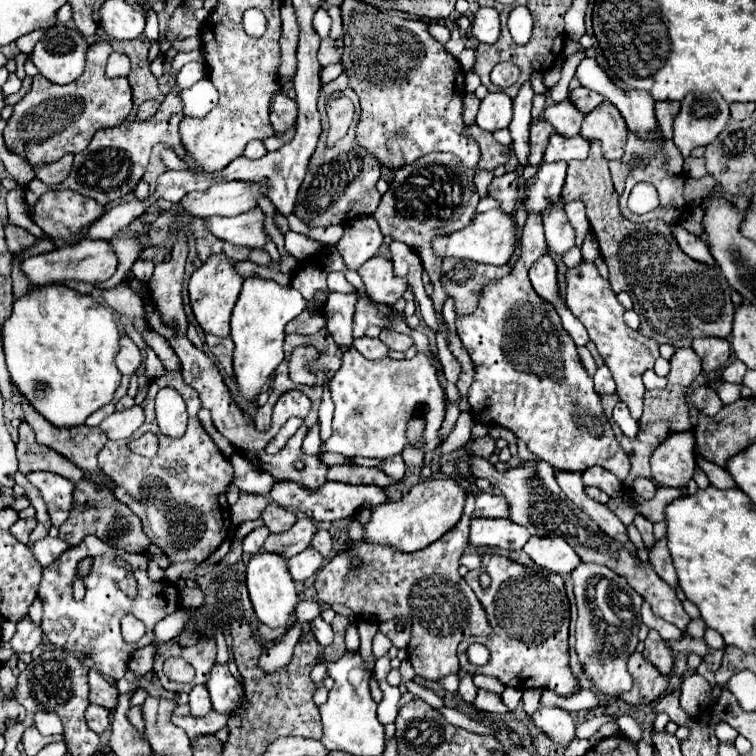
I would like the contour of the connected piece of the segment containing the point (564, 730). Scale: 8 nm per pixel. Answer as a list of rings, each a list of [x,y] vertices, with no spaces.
[[[539,706],[537,712],[531,716],[535,726],[541,728],[557,746],[569,746],[575,738],[575,724],[569,712],[557,706]]]

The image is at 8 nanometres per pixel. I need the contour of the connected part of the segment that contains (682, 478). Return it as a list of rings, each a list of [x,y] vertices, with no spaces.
[[[695,430],[673,432],[653,452],[653,480],[661,486],[685,488],[695,474]]]

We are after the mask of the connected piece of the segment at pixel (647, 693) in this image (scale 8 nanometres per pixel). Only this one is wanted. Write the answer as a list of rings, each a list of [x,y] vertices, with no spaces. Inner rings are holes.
[[[641,652],[631,654],[629,674],[633,678],[633,688],[621,696],[621,700],[627,704],[651,704],[669,688],[669,676],[661,674],[653,664],[649,664]]]

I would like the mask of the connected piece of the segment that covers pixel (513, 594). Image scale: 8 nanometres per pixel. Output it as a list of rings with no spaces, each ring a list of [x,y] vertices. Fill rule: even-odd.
[[[485,554],[481,558],[481,568],[469,570],[463,578],[483,604],[489,624],[495,630],[493,636],[471,636],[459,644],[463,672],[471,676],[489,674],[499,678],[505,686],[521,690],[551,688],[557,694],[571,694],[579,688],[579,682],[569,668],[569,600],[559,574],[549,574],[543,568],[527,568],[497,554]],[[483,572],[491,576],[489,590],[479,586],[479,574]],[[475,642],[491,652],[487,666],[473,666],[467,660],[467,648]]]

